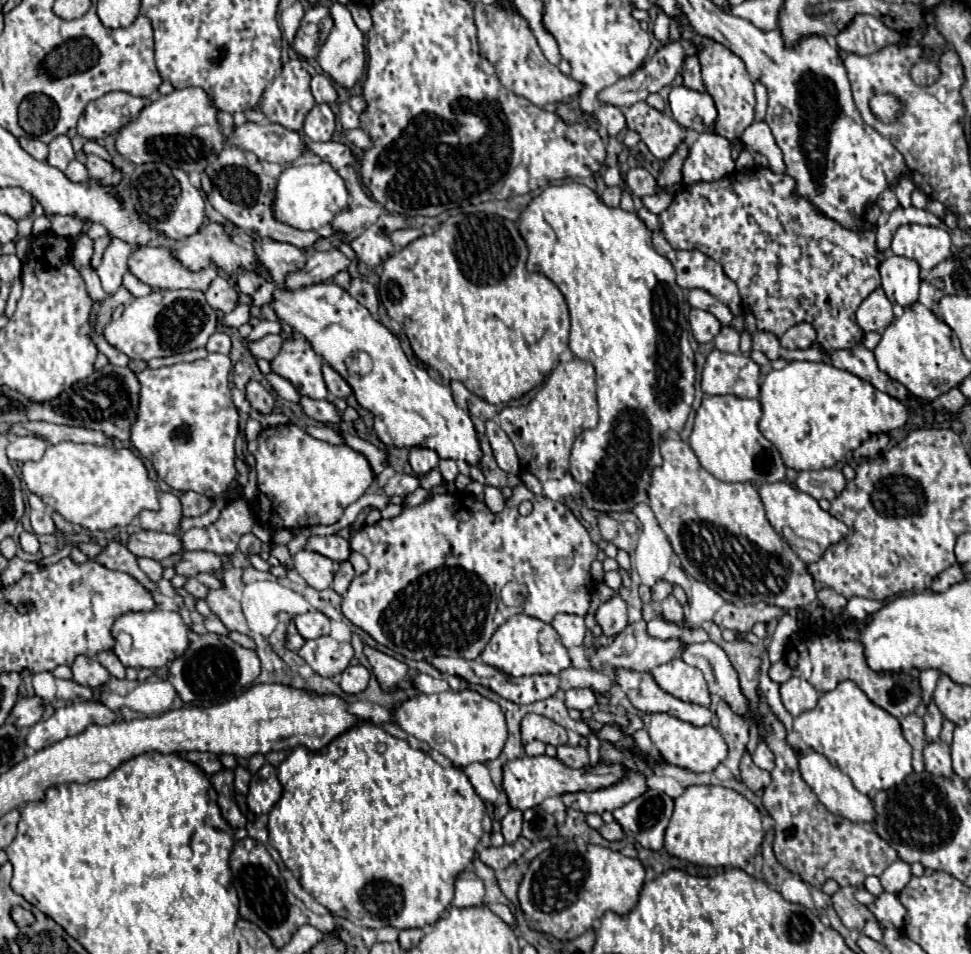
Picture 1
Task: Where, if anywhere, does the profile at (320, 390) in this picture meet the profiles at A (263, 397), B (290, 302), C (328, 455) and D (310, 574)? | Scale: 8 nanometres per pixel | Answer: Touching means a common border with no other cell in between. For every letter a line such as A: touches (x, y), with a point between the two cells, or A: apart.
A: apart
B: touches (311, 345)
C: apart
D: apart

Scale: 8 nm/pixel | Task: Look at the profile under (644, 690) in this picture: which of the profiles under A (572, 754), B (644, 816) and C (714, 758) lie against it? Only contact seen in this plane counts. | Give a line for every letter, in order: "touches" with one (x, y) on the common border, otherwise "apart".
A: apart
B: apart
C: touches (680, 719)

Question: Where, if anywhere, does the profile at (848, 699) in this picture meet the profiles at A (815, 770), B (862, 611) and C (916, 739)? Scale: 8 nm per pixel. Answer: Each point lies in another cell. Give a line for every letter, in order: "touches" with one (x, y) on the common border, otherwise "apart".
A: touches (839, 769)
B: apart
C: touches (907, 743)

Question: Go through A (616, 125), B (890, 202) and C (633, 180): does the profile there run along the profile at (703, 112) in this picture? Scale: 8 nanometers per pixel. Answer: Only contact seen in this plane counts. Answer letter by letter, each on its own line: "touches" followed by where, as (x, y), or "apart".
A: apart
B: apart
C: apart

